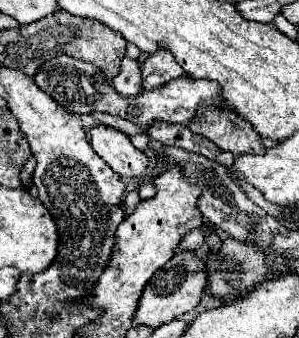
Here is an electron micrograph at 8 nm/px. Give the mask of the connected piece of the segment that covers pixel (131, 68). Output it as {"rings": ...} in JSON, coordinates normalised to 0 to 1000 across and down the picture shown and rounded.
{"rings":[[[408,175],[401,216],[375,234],[375,251],[408,281],[455,281],[475,263],[475,204],[455,175]]]}

